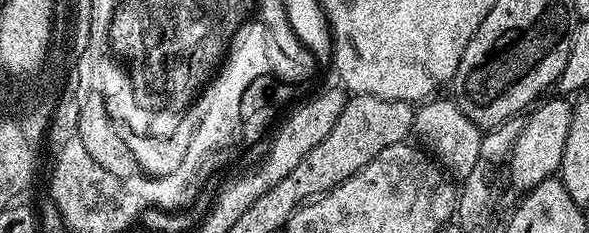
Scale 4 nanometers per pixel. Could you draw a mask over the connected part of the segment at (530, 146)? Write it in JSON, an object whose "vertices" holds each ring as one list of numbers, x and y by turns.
{"vertices":[[565,97,557,98,561,99,546,98,536,104,535,110,525,119,513,152,509,155,507,172,509,171,510,181,518,187,518,192,530,191,532,187,538,187,542,181,552,179,560,172,563,145,567,145,567,133,571,129,573,103,565,100,568,99]]}

